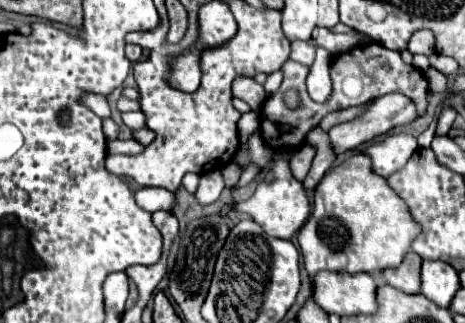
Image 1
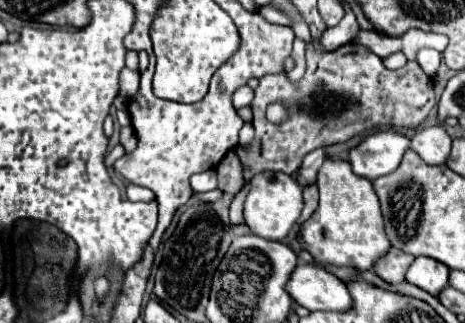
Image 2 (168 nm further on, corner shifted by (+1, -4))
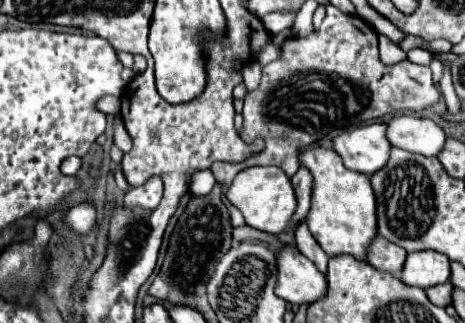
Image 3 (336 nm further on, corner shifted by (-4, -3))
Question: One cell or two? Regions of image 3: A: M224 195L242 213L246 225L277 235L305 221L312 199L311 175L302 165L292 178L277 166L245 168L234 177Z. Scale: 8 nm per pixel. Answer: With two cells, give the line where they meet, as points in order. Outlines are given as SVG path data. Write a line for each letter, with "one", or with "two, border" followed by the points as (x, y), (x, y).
A: two, border (291, 178), (290, 183), (296, 201), (295, 209), (289, 219), (291, 227)

